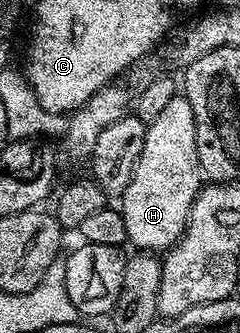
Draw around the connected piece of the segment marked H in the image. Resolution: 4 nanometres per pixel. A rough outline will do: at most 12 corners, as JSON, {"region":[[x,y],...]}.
{"region":[[194,108],[147,123],[118,209],[128,242],[167,251],[200,195]]}

